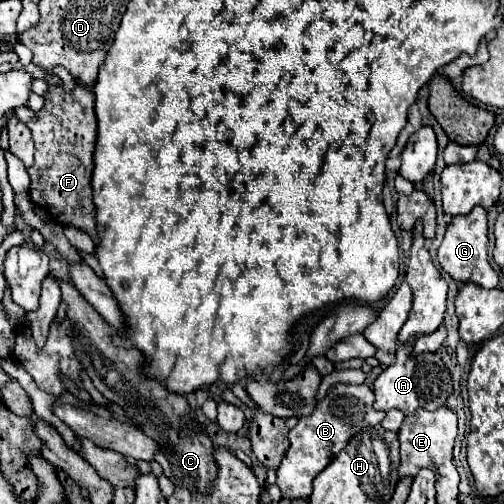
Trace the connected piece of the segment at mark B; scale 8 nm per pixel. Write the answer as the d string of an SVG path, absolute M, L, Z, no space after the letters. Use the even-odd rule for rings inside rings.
M338 385L338 391L328 391L328 395L316 405L312 415L298 419L296 427L290 431L290 449L276 469L276 483L284 497L308 499L308 495L312 493L314 477L348 445L350 437L364 427L378 425L384 419L386 413L376 411L372 403L374 393L368 385Z

